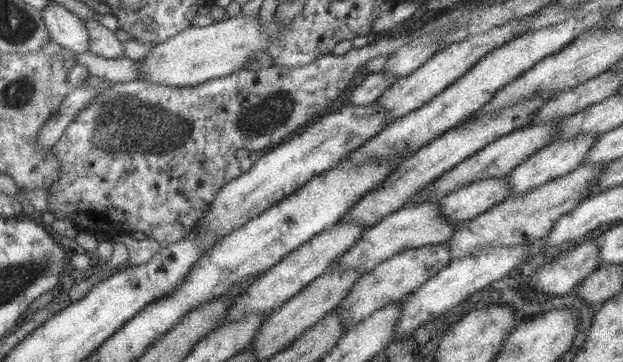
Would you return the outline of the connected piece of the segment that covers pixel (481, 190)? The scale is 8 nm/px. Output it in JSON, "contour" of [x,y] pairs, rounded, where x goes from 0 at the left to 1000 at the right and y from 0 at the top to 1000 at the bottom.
{"contour":[[[812,489],[787,492],[722,530],[705,555],[705,583],[713,602],[740,616],[762,605],[815,544],[819,517]]]}

